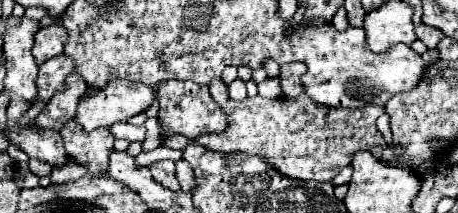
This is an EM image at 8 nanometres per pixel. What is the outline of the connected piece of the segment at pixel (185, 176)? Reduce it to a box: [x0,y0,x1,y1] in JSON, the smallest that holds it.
[177,161,195,193]

